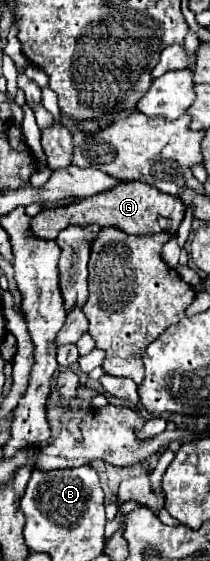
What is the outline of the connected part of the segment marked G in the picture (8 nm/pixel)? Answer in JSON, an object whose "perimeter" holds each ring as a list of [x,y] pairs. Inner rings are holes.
{"perimeter":[[[131,180],[131,182],[119,182],[119,186],[105,190],[103,194],[83,198],[75,204],[39,212],[35,218],[31,218],[31,234],[35,238],[53,240],[53,238],[57,238],[57,234],[63,228],[67,228],[71,224],[81,224],[81,226],[99,224],[99,226],[113,226],[127,234],[137,234],[137,236],[159,234],[159,232],[167,232],[167,234],[175,236],[179,230],[179,224],[183,220],[183,210],[185,210],[185,206],[183,206],[183,202],[179,202],[177,196],[163,194],[141,180]]]}

